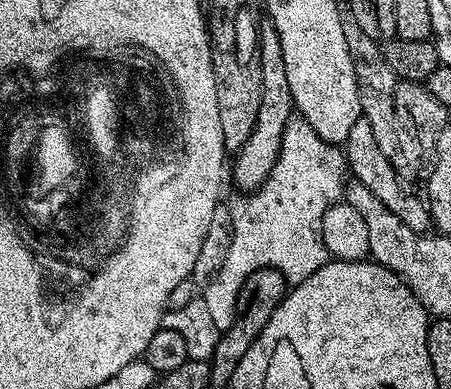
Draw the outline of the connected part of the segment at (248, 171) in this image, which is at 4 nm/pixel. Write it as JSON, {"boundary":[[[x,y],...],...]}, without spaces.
{"boundary":[[[271,22],[260,24],[260,105],[258,106],[258,122],[254,122],[254,130],[250,138],[235,153],[230,164],[230,180],[244,191],[251,194],[260,187],[274,168],[274,162],[282,146],[282,134],[286,130],[286,122],[294,114],[290,82],[286,82],[286,62],[282,62],[282,42],[278,42],[276,27]]]}

